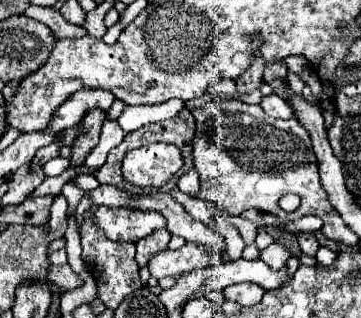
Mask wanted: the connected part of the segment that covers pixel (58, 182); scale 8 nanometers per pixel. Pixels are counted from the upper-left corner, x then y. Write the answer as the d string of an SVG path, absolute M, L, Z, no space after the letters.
M82 165L82 167L76 167L76 169L68 169L60 176L46 178L29 197L34 198L45 195L57 196L61 194L64 184L75 175L80 173L93 174L95 171L96 169L88 169L86 165Z

